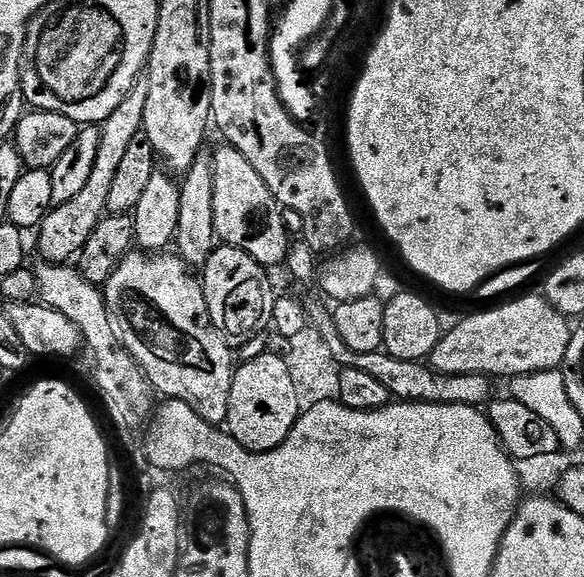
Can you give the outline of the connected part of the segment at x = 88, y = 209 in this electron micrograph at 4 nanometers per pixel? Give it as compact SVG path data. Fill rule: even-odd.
M137 83L128 92L126 99L122 99L122 103L118 103L114 115L110 115L99 126L98 155L94 159L94 171L90 171L90 179L86 182L86 187L82 187L82 192L79 195L74 195L74 199L70 199L70 203L62 203L53 207L43 223L38 226L40 253L44 256L41 258L45 262L71 262L84 248L86 239L90 239L90 235L94 235L94 227L98 227L98 223L106 216L114 175L118 175L118 167L122 164L125 152L130 148L130 142L141 136L144 128L147 90L147 84Z

